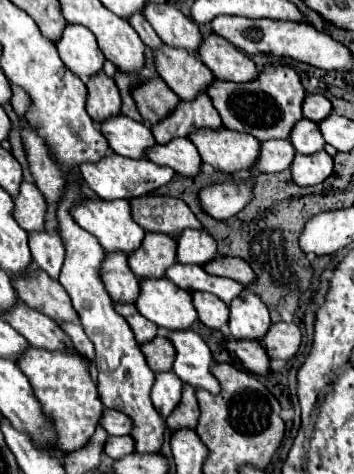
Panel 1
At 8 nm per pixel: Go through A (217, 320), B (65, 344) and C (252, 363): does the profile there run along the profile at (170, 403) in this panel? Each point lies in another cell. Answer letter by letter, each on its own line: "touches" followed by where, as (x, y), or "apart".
A: apart
B: apart
C: apart

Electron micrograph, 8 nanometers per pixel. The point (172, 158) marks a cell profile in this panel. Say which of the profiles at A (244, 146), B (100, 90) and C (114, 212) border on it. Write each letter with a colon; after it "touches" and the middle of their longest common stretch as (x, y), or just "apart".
A: touches (196, 148)
B: apart
C: apart

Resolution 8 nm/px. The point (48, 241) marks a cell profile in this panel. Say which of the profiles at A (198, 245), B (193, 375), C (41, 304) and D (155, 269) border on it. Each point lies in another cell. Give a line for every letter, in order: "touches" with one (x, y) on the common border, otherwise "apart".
A: apart
B: apart
C: touches (46, 273)
D: apart

